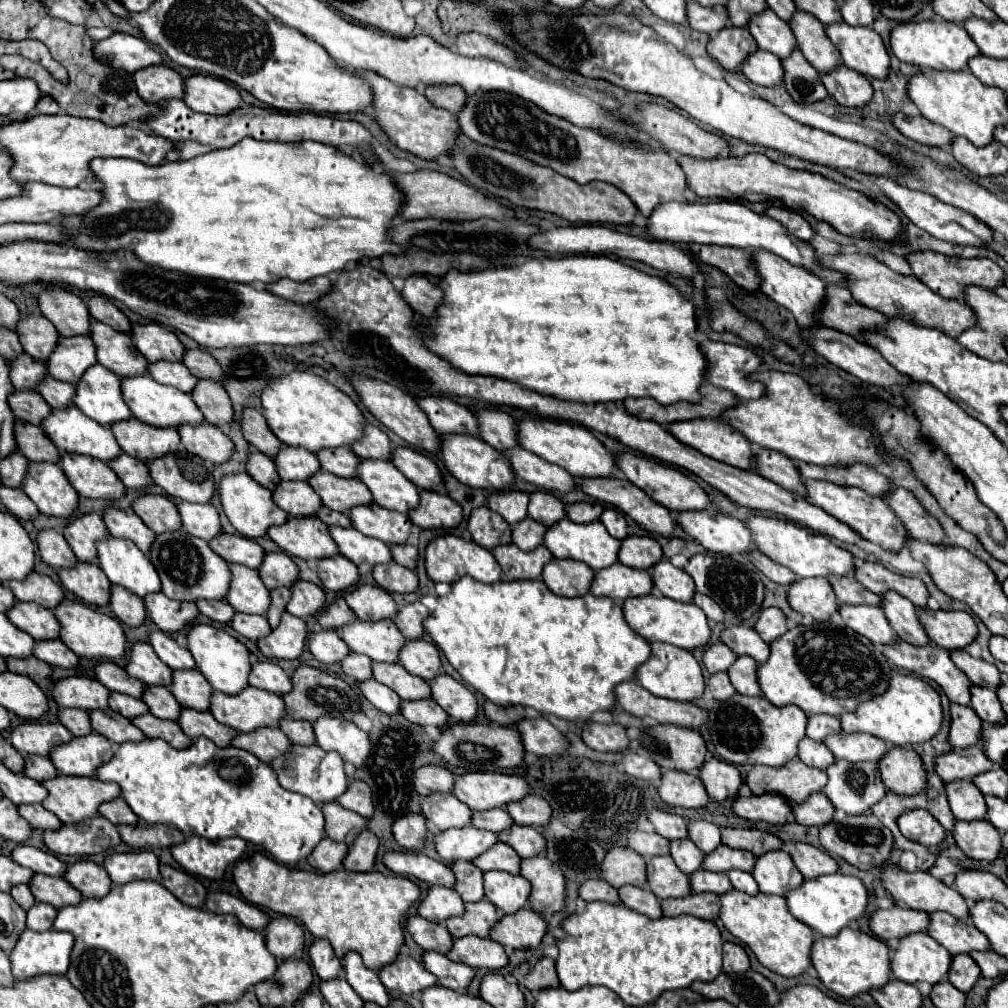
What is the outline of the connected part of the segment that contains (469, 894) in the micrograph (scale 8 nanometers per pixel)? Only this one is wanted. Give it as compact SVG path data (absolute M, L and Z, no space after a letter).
M453 861L451 871L455 875L453 889L463 901L481 901L483 893L483 871L469 861Z

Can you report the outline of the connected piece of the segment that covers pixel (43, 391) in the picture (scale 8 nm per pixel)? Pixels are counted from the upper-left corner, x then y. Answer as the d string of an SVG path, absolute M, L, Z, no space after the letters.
M47 377L45 381L41 381L41 389L37 389L37 393L49 403L49 407L59 409L65 405L71 405L73 401L73 385L65 383L65 381L57 381L53 377Z

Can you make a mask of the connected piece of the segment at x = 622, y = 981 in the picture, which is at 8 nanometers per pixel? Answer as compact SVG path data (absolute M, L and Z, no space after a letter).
M605 901L587 903L585 911L573 913L561 921L561 929L567 937L557 941L559 955L555 959L557 977L561 987L575 991L585 985L605 985L615 991L625 1005L643 1007L653 1003L663 991L689 987L693 981L713 981L721 973L723 965L723 941L713 921L697 919L693 915L649 919L625 905L609 905Z

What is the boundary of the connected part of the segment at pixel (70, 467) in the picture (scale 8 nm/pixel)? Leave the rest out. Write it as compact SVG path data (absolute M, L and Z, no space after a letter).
M61 453L59 463L65 477L81 497L123 497L125 485L119 481L113 469L109 469L107 463L101 463L95 457L81 457L79 453Z

